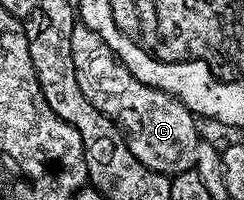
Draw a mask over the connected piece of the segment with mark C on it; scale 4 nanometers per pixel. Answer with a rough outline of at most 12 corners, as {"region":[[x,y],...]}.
{"region":[[89,26],[71,35],[81,94],[133,158],[172,178],[195,167],[196,117],[141,82]]}

